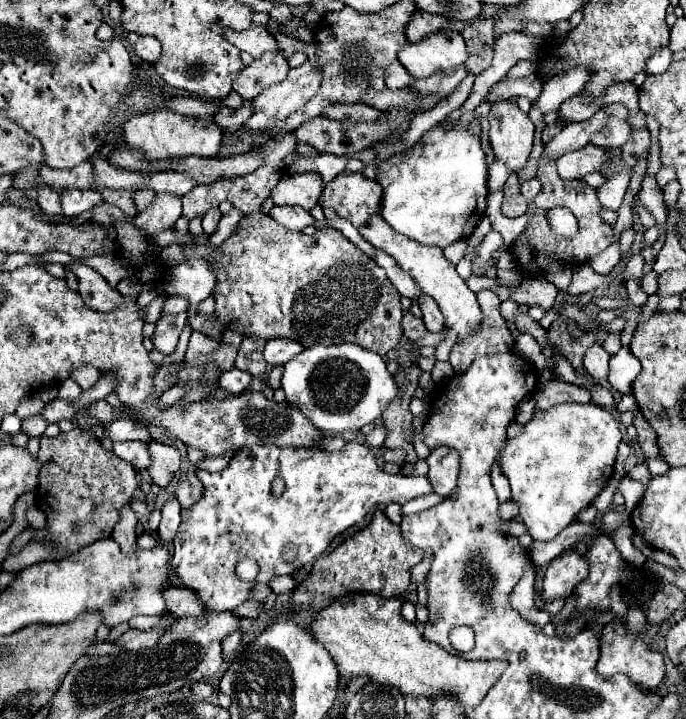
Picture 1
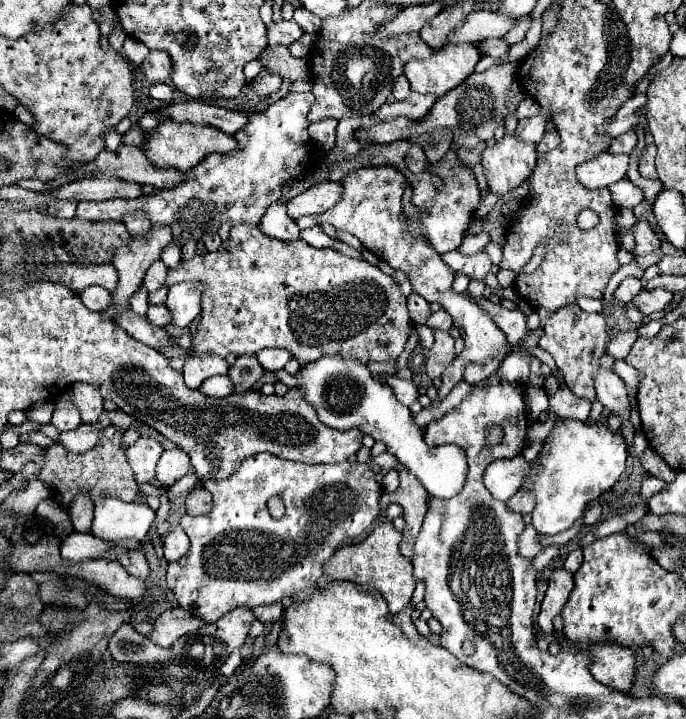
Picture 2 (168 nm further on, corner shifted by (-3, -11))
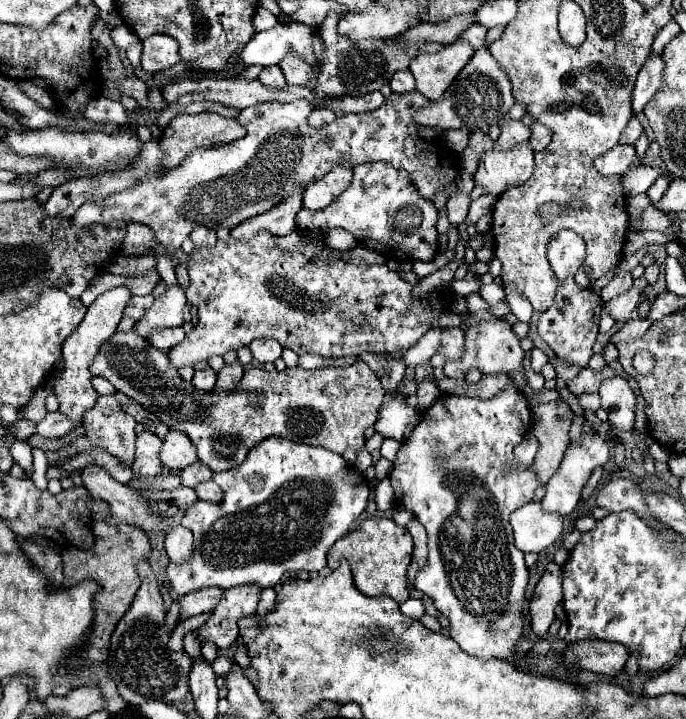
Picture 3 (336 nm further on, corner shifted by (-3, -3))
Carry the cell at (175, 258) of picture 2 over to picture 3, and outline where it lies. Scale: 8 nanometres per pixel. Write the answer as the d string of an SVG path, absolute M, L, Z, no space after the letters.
M158 255L158 263L156 263L156 271L160 273L162 281L172 287L176 283L176 275L174 275L174 261L168 255Z

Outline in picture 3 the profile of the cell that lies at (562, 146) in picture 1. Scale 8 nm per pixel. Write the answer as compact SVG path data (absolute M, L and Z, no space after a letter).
M662 57L646 59L644 67L638 73L634 91L632 91L632 111L634 113L640 113L644 109L644 105L652 99L652 95L658 91L660 79L662 79L662 69L664 69Z

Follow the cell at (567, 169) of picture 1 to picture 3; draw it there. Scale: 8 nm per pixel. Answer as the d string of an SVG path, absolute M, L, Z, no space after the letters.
M618 143L616 147L612 147L610 151L606 151L604 155L594 159L594 167L596 171L600 171L602 175L624 175L624 171L632 165L632 159L636 157L634 145L622 145Z

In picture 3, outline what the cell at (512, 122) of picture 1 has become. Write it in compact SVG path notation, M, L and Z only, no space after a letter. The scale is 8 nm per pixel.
M520 143L512 149L492 147L482 155L474 181L484 187L486 193L502 195L508 187L530 179L532 171L534 151L530 149L530 143Z

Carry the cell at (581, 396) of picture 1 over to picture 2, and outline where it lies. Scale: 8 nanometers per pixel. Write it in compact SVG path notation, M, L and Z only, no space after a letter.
M564 385L556 391L556 395L550 395L550 409L558 417L570 417L570 419L586 421L586 417L590 413L590 401L572 395L572 391Z

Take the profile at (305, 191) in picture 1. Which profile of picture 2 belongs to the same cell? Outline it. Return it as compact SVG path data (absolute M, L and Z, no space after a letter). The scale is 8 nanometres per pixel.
M322 181L320 185L310 187L308 191L296 195L288 201L288 215L298 219L302 215L322 215L342 197L342 183Z

